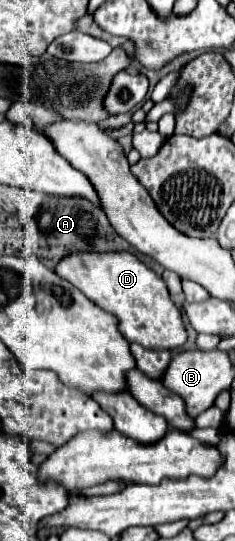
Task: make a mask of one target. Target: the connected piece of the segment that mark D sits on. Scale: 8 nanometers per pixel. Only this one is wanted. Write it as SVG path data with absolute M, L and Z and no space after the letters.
M78 252L78 256L66 256L58 264L56 274L82 290L94 304L114 314L120 320L120 332L128 342L136 342L148 350L176 350L186 344L188 334L182 322L178 306L172 302L168 288L160 276L146 268L130 252L114 252L102 256L90 256Z

